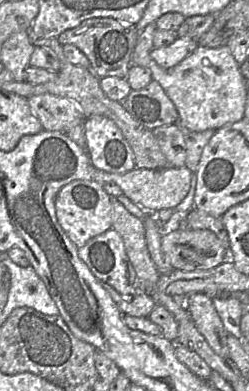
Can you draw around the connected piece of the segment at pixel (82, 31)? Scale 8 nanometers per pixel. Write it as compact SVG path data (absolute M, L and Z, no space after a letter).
M95 17L86 19L78 26L64 31L58 36L58 41L63 45L71 44L79 48L88 57L90 70L98 78L108 76L127 78L138 36L136 24L122 23L110 17Z

